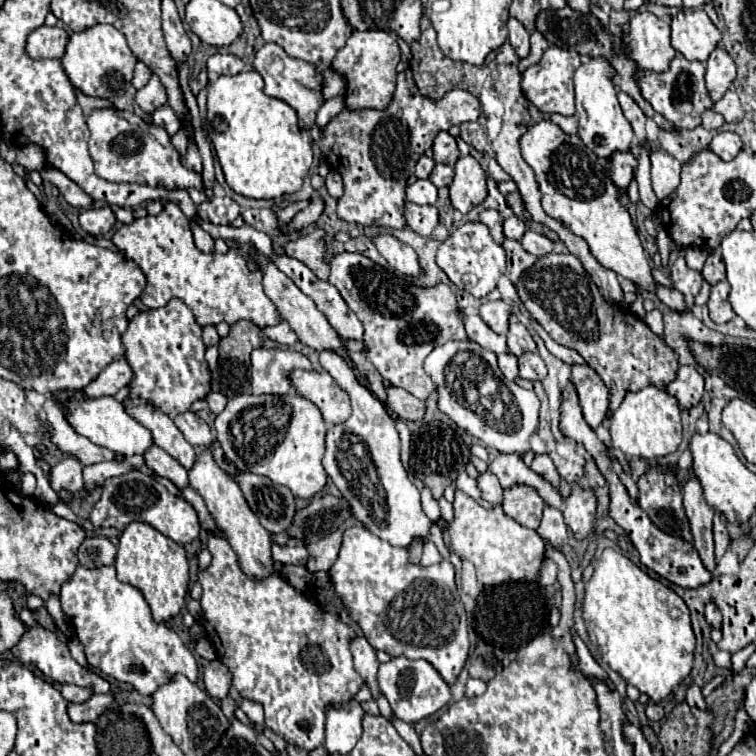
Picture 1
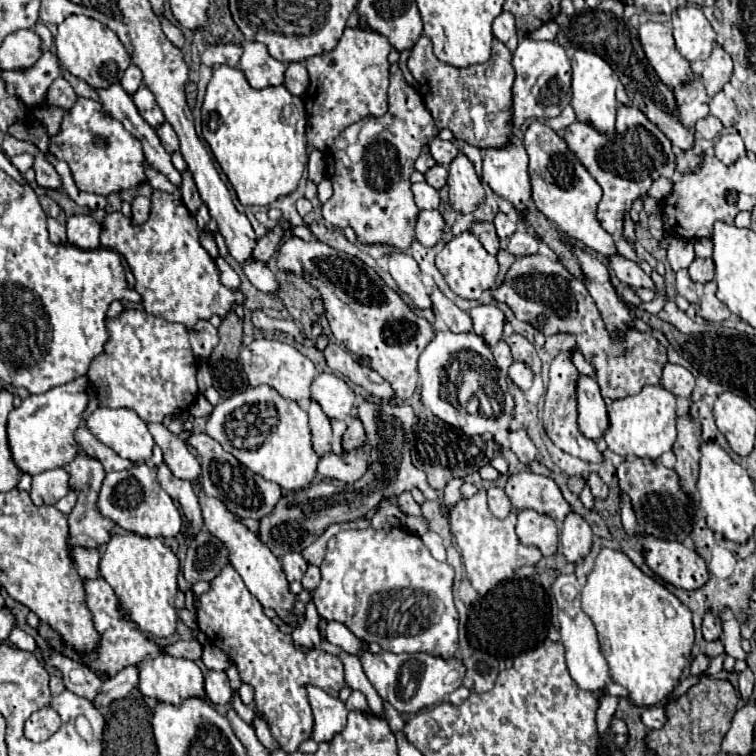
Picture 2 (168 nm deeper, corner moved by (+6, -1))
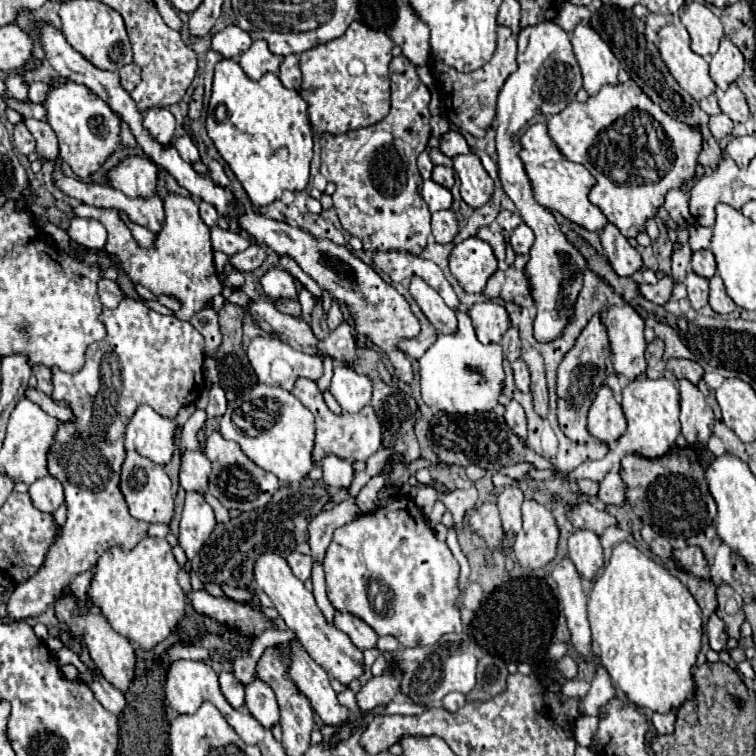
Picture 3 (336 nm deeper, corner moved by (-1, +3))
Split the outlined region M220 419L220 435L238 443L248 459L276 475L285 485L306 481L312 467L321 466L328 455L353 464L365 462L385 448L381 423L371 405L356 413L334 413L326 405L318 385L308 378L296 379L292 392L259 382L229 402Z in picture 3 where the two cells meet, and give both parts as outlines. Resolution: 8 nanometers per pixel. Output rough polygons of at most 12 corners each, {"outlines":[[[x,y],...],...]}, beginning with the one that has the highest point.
{"outlines":[[[308,378],[292,393],[315,417],[315,465],[351,464],[385,448],[371,405],[334,413]],[[259,382],[229,402],[220,435],[281,484],[306,481],[315,417]]]}

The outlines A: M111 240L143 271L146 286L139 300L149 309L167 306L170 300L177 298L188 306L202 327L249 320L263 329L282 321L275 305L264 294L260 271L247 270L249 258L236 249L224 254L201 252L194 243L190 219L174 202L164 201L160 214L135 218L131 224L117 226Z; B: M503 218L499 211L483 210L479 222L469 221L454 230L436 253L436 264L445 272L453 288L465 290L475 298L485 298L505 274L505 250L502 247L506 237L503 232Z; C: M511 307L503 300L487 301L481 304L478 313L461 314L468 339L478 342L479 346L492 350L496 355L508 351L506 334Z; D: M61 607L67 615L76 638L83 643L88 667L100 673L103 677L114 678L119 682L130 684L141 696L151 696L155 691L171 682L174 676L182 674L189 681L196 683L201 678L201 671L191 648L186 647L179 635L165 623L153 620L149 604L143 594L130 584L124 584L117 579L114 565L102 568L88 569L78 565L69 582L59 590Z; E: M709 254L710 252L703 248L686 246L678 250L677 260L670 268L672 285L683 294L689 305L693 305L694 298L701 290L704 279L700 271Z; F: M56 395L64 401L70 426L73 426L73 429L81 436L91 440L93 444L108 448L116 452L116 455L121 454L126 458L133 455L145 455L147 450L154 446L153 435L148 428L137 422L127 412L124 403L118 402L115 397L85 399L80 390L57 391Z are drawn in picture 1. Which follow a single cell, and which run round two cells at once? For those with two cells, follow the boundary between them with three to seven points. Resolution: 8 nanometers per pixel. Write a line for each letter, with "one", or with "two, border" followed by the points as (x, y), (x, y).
A: one
B: two, border (479, 221), (489, 231), (492, 239), (501, 245)
C: two, border (478, 312), (480, 317), (494, 331), (505, 335)
D: one
E: two, border (682, 249), (683, 260), (686, 265), (699, 271)
F: one

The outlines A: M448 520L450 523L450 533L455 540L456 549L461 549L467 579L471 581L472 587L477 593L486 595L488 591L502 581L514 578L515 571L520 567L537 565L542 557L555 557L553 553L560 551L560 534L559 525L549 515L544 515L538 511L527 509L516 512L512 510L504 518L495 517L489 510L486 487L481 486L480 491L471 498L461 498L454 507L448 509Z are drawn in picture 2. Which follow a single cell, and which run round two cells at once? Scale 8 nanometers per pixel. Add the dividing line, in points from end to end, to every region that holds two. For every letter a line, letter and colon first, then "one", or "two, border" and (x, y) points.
A: two, border (518, 512), (514, 527), (516, 536), (525, 544), (534, 545), (543, 556)

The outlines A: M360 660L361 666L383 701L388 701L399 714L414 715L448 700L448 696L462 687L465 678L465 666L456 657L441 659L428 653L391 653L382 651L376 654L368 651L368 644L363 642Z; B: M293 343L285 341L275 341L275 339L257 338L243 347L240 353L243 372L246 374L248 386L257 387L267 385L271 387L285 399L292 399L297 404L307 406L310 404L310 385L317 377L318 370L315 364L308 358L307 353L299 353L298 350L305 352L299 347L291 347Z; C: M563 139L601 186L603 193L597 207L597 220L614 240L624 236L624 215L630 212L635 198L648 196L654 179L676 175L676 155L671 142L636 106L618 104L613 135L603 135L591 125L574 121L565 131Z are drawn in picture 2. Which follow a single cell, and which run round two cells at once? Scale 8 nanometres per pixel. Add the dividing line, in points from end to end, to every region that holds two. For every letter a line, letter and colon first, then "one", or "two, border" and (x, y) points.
A: one
B: one
C: one

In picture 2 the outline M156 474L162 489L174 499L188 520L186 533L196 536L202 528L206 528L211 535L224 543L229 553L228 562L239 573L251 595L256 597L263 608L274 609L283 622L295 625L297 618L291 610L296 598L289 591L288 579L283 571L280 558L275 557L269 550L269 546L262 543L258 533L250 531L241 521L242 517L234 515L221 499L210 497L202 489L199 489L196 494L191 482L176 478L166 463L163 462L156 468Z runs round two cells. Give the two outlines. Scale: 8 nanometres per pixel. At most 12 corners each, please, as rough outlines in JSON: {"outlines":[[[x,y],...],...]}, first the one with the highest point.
{"outlines":[[[164,462],[156,468],[162,489],[188,520],[186,533],[204,528],[191,482],[176,478]],[[197,497],[204,528],[263,608],[295,625],[280,558],[221,499]]]}

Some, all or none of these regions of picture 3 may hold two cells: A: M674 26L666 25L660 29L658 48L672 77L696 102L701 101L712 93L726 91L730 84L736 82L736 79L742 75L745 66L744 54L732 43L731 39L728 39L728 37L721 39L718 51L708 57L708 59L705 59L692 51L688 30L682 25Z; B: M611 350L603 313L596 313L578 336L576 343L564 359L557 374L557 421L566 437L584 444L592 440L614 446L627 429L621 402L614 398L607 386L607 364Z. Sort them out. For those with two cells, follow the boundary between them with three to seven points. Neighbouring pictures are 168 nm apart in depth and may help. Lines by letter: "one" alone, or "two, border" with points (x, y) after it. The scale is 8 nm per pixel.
A: two, border (708, 59), (708, 73), (718, 90)
B: two, border (606, 384), (597, 391), (586, 415), (586, 428), (592, 439)

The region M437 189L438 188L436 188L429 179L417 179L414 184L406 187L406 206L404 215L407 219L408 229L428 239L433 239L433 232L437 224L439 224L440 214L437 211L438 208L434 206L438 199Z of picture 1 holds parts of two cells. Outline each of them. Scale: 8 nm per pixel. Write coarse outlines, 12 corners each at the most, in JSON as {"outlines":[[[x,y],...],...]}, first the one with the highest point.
{"outlines":[[[429,179],[406,187],[406,201],[435,205],[438,188]],[[406,201],[408,229],[433,239],[440,214],[434,205]]]}

